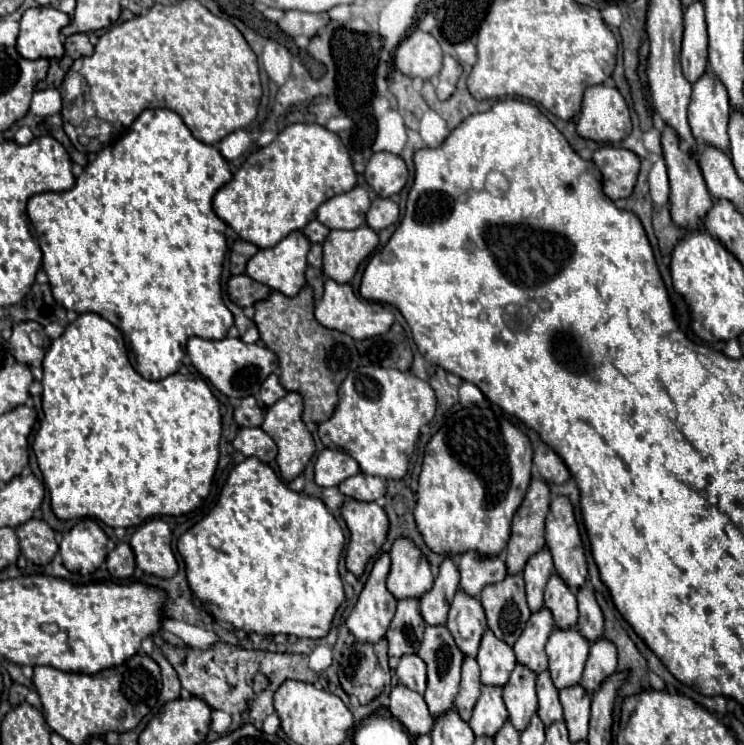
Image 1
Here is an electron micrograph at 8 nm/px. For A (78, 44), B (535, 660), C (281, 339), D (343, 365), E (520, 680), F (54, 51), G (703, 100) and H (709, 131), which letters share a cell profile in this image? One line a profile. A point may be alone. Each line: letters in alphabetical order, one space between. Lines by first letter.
A
B
C D
E
F
G H

